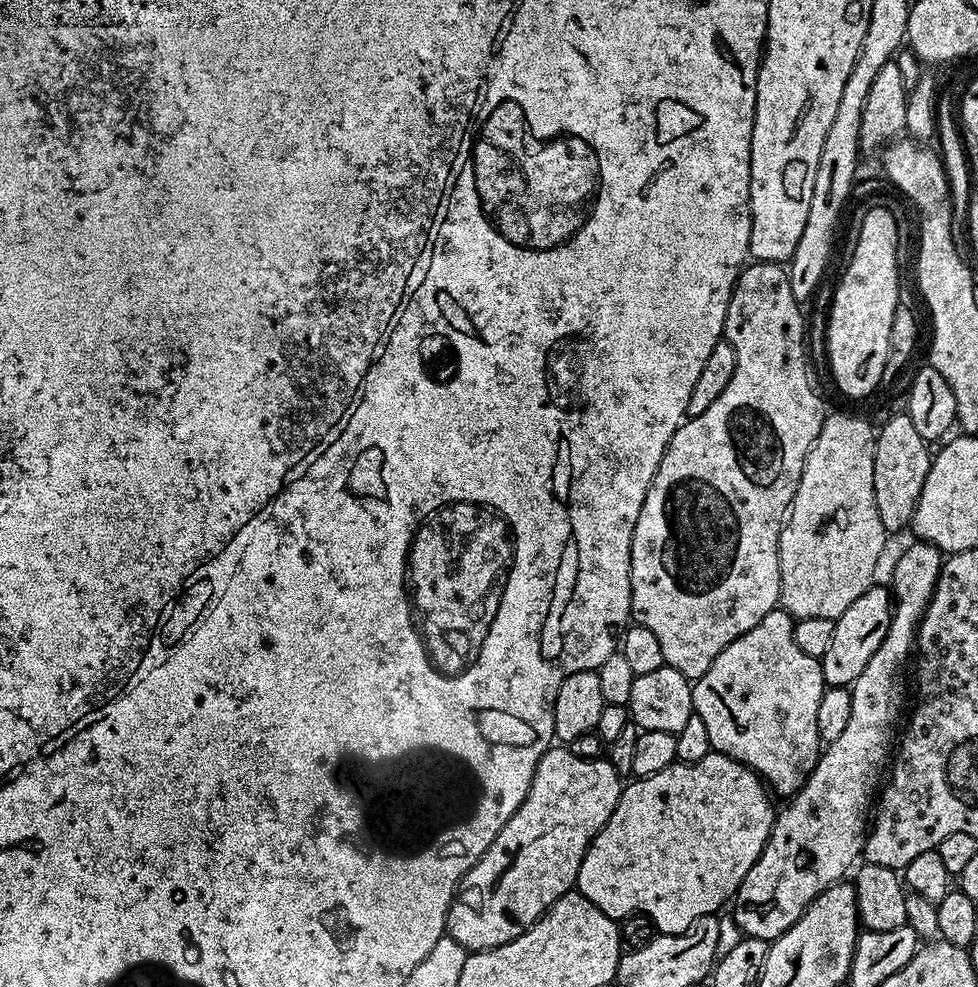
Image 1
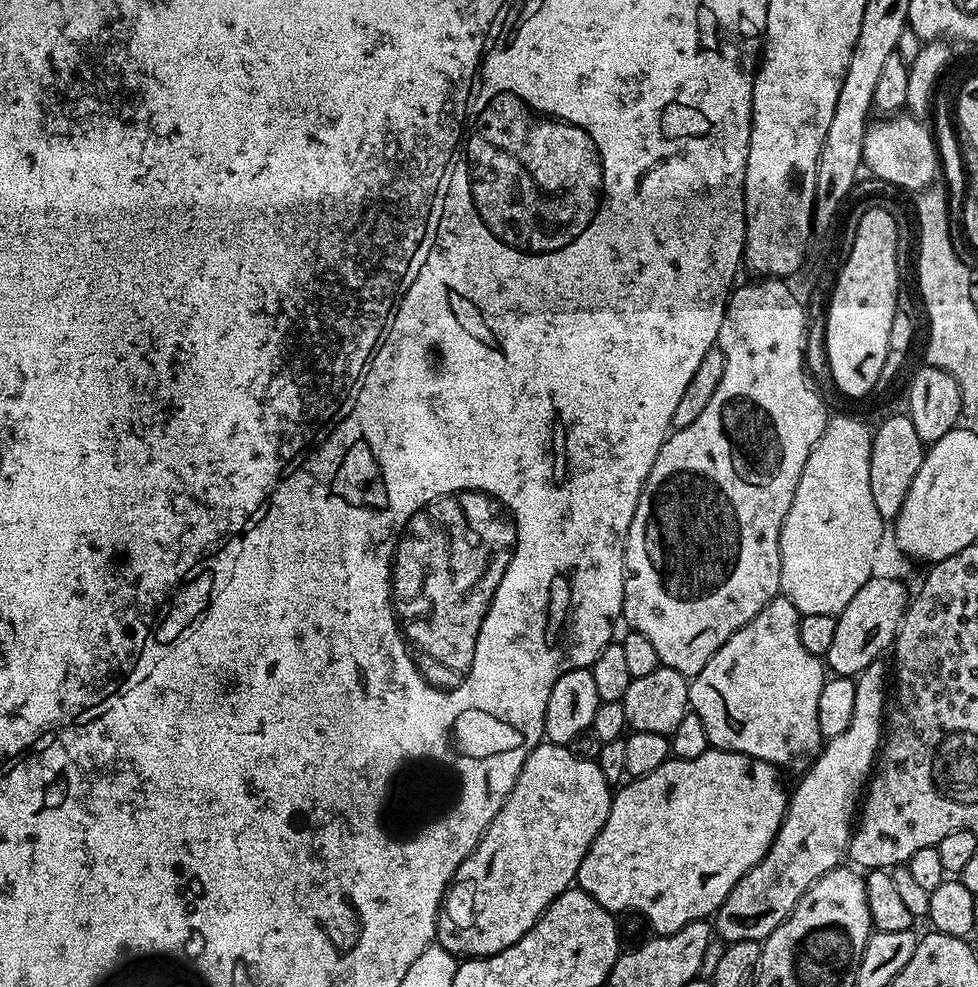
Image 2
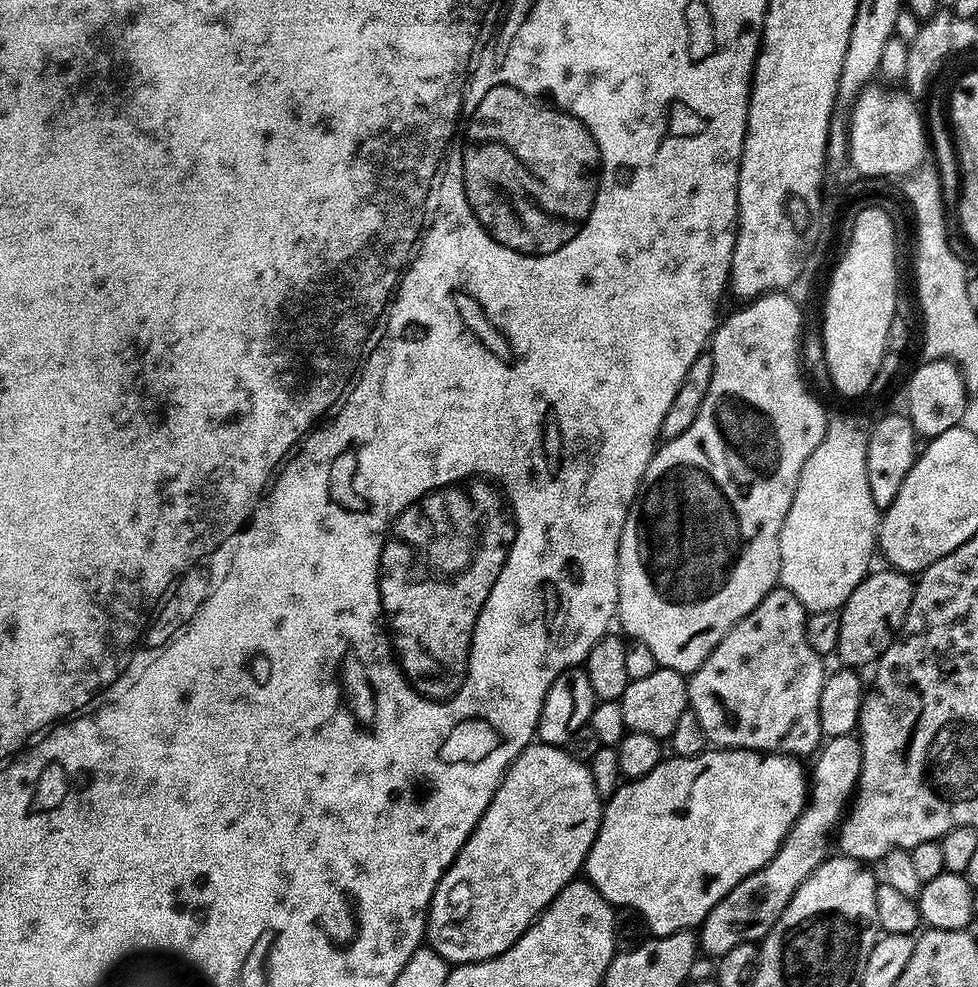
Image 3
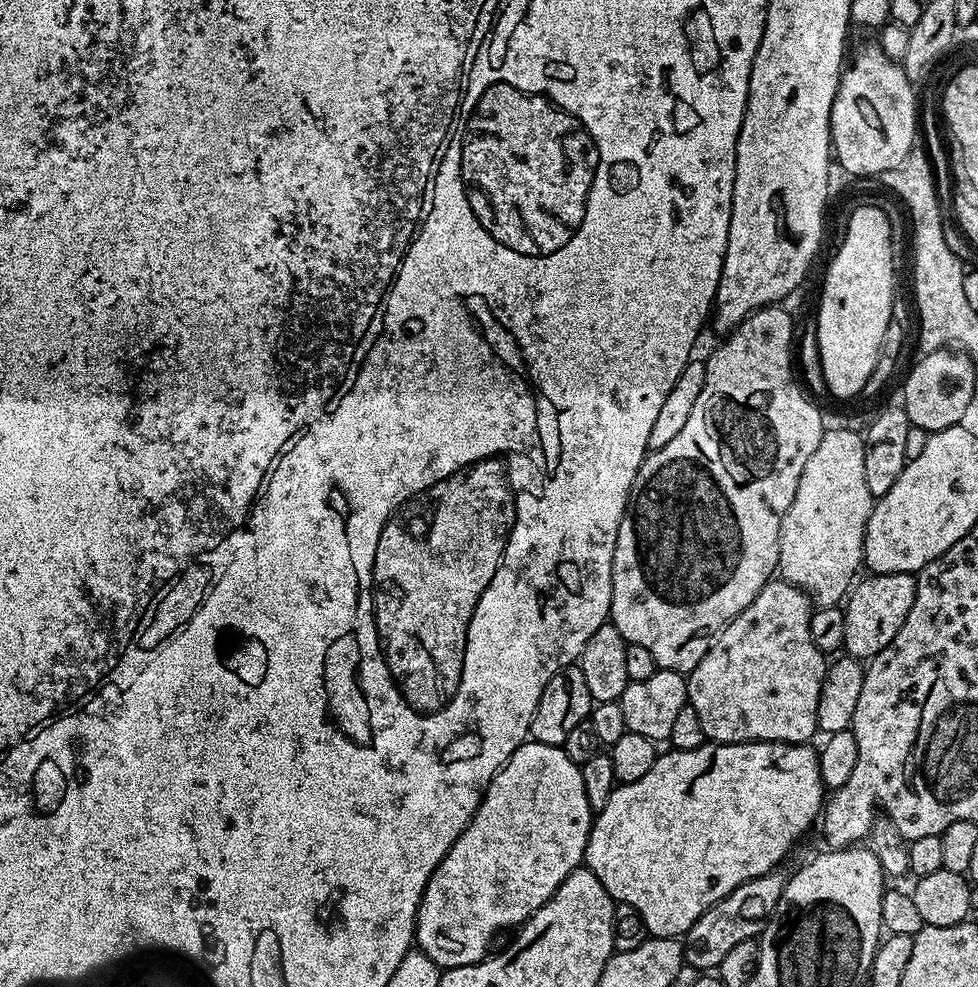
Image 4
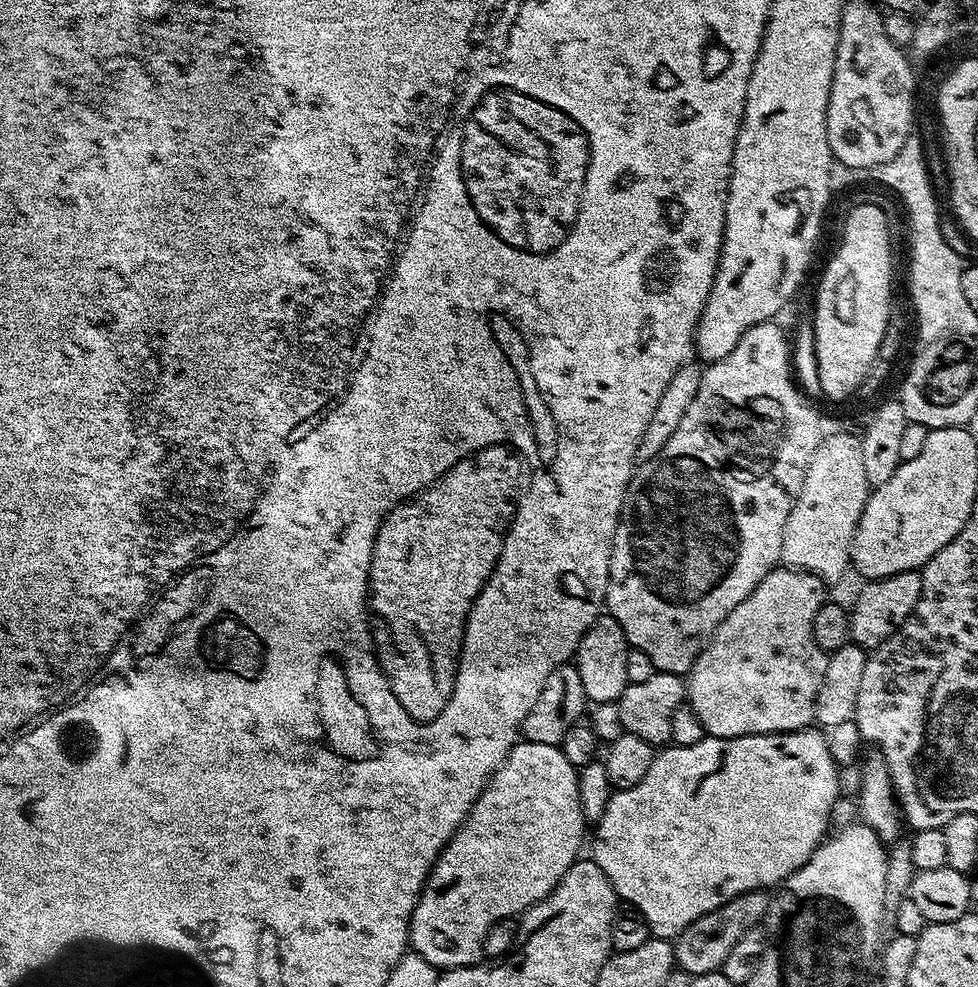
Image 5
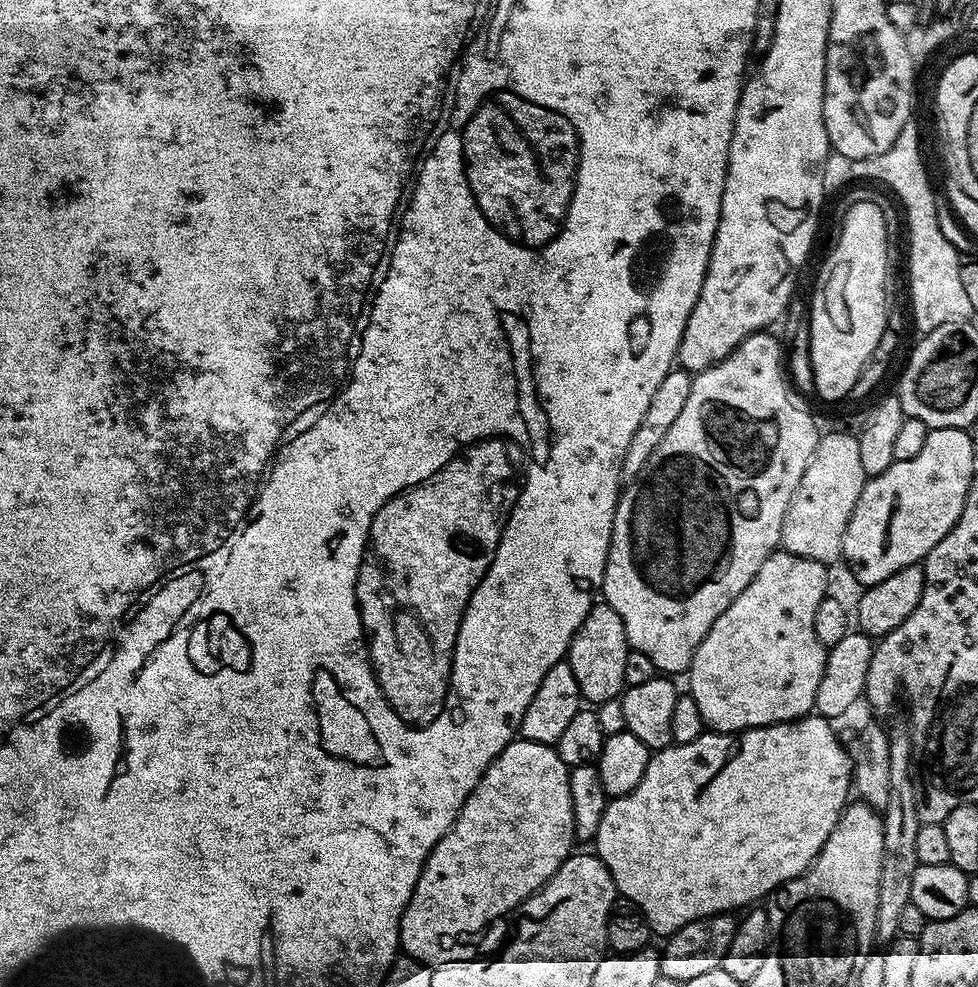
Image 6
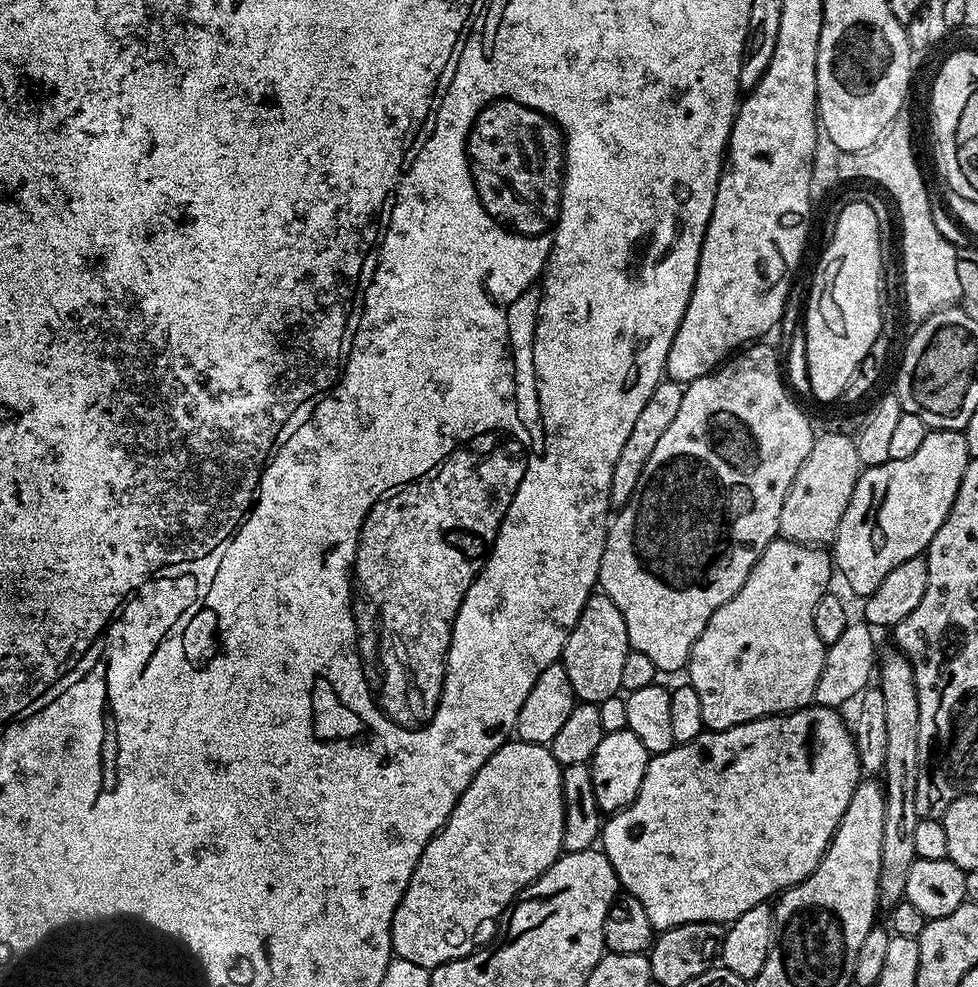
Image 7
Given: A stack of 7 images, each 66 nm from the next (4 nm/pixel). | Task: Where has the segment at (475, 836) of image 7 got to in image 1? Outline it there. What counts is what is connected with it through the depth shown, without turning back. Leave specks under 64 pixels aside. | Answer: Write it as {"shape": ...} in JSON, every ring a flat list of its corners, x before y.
{"shape":[[553,746,544,752,538,762,538,766,534,770,534,778,530,782,526,798,518,806,518,810,514,810,510,822,506,822,506,826,502,826,502,830,498,830,498,838,494,838,494,842,490,842,486,854,482,854,482,858,478,858,476,865,461,878,460,887,452,901,452,905,448,908,447,935,452,936,454,942,458,942,463,948,468,949,469,953,485,952,521,936,538,917,543,916,547,908,559,896,565,896,566,893,573,891,578,878,578,870,582,866,582,858,586,854,586,850,591,846,592,839,600,833,602,826,606,826,610,814,614,814,614,806,618,806,621,791,622,777,618,774,618,770,614,770,614,766,606,758,583,760,568,751,567,747,564,746]]}

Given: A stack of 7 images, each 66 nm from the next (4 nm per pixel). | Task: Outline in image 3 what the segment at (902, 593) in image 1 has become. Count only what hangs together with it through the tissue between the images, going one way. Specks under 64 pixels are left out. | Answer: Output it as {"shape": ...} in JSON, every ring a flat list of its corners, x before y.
{"shape":[[852,734,831,738,819,749,815,760,816,765,810,768,808,803,786,834,778,854,770,858,766,866,738,882,738,886,727,892,698,925,698,944,707,955,719,958,739,944,763,941,774,922,778,922,782,910,786,910,790,898,794,898,794,890,798,890,812,871,828,859,828,844,830,848,830,841,849,807,860,777,860,741]]}

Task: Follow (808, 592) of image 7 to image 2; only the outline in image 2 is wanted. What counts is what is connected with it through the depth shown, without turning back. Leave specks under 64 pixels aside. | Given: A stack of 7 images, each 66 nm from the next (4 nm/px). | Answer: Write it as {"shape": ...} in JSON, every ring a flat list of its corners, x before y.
{"shape":[[777,594,757,616,750,618,750,622,746,622,746,626,742,626,734,634,730,634,730,638,726,638,726,642,722,646,718,646,718,650,712,655,710,662,706,662,706,666,702,666,698,675,691,677,688,686,688,703,691,711,696,712,698,718,702,718,702,726,706,726,708,743,713,749,721,752,741,752,754,757,755,760,772,764,778,770,789,768,790,771,796,772,795,774,807,772,820,757,822,737,818,724,818,698,826,681,826,664,821,657,810,654,810,650,806,650,806,646,802,646,802,638,798,635,800,618,800,612,794,606,794,602,790,602,783,594]]}

